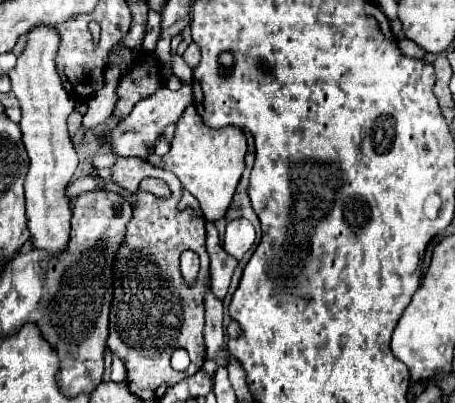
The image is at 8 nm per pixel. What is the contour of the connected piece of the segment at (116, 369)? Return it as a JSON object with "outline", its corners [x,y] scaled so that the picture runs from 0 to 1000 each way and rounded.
{"outline":[[[259,886],[246,891],[246,945],[251,945],[251,950],[255,950],[255,945],[277,950],[277,911],[273,911],[273,901],[268,901]]]}

